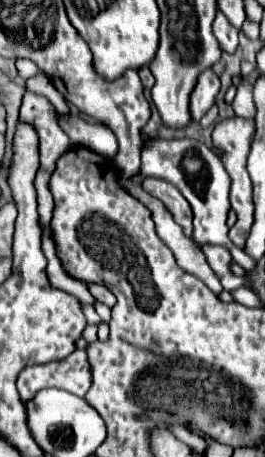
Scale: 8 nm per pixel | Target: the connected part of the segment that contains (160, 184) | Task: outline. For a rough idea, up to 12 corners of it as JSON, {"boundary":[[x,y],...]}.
{"boundary":[[144,178],[140,186],[168,208],[192,238],[192,210],[186,198],[162,178]]}

